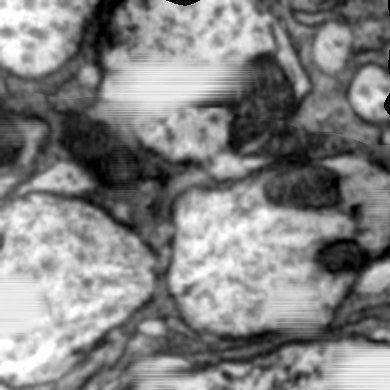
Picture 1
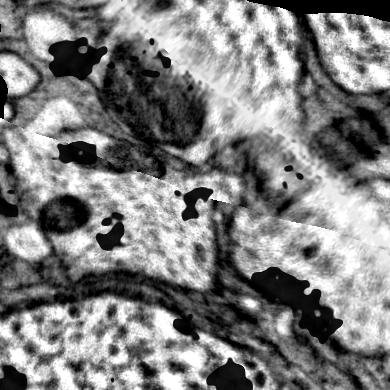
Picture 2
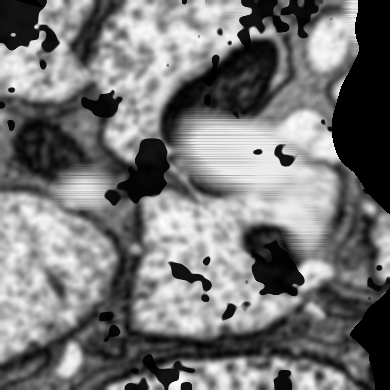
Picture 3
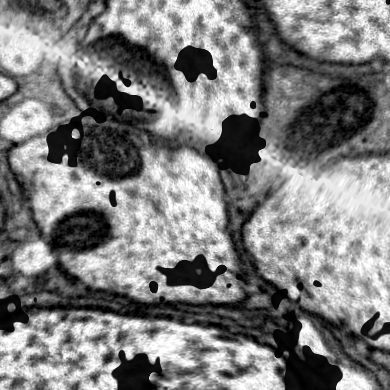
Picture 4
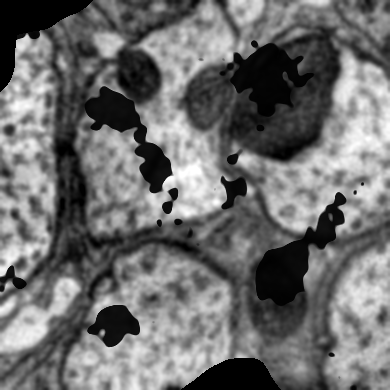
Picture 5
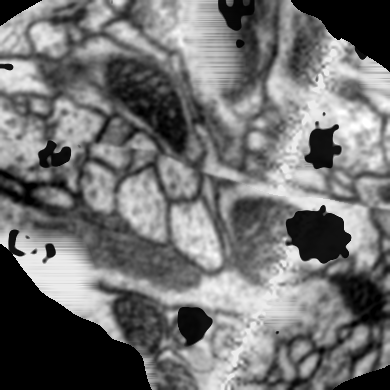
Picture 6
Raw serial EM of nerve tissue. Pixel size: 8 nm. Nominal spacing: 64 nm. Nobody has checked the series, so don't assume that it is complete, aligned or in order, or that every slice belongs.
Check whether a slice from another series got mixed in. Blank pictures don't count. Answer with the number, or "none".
6

